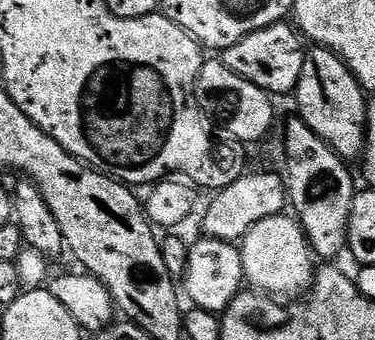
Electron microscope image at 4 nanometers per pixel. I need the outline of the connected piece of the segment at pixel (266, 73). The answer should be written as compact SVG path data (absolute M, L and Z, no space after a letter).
M288 23L271 25L246 35L234 47L223 50L224 65L230 67L234 75L242 75L242 79L250 79L250 83L262 87L270 95L295 94L296 84L302 75L306 45L301 34L291 24L289 25Z

